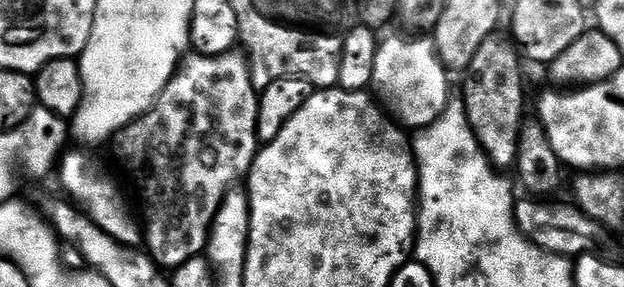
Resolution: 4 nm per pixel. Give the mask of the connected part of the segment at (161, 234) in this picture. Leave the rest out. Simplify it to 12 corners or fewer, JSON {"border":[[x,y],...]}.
{"border":[[185,58],[115,136],[161,268],[207,252],[251,172],[261,92]]}

